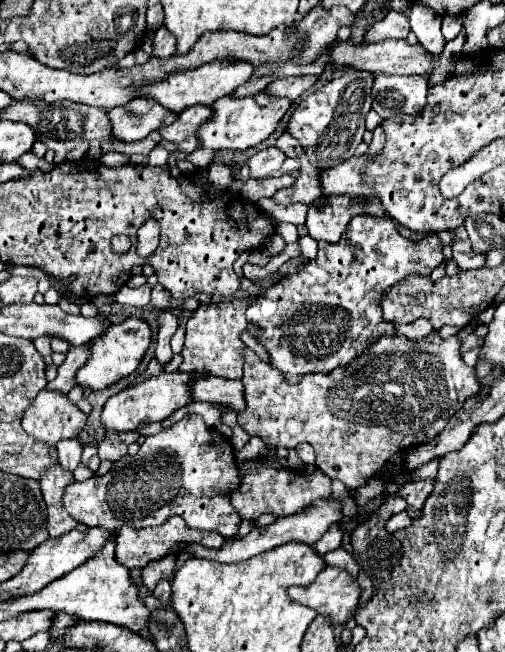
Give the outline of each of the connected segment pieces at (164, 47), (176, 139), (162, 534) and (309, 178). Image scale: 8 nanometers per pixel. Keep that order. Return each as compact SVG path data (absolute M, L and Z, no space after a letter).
M161 26L153 38L153 56L155 58L167 58L173 52L175 52L175 36L165 26Z
M191 106L191 108L185 108L183 112L177 114L177 120L165 128L159 128L159 134L173 142L177 146L179 152L185 152L185 154L191 154L195 148L197 148L197 138L195 138L195 130L199 124L203 124L205 120L209 120L211 116L211 108L207 106Z
M171 516L163 526L157 526L157 528L119 528L117 532L117 562L127 566L127 568L143 568L147 562L151 560L157 560L157 558L163 558L167 556L169 552L177 550L179 546L187 544L187 542L197 542L201 546L207 546L207 548L219 548L225 544L225 538L219 536L217 532L205 532L205 530L193 530L189 528L183 518L179 516Z
M304 153L298 159L301 162L301 168L299 168L301 176L295 180L295 186L277 190L275 196L273 196L273 200L281 206L291 206L291 204L297 204L297 202L309 204L309 202L313 202L315 198L321 196L319 176L324 168L317 168L315 164L310 163Z

